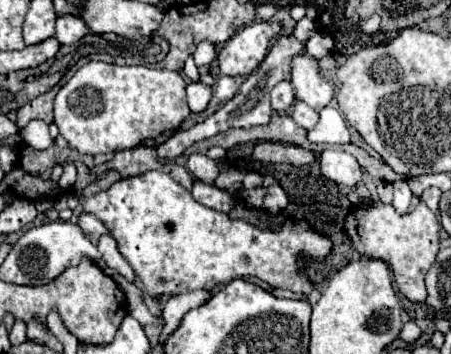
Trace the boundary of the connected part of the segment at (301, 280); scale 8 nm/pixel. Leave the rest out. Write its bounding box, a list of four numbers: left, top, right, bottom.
[83,171,333,297]

